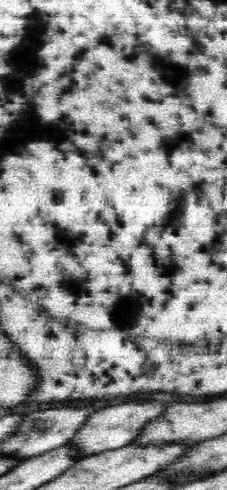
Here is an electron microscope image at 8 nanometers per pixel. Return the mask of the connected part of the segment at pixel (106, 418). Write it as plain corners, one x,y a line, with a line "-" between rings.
156,400
132,402
124,401
123,403
107,406
93,412
84,422
85,426
76,431
76,436
68,442
68,445
74,445
76,451
82,455
82,458
104,452
105,450
116,450
123,446
129,445
140,430
144,429
149,423
158,418
160,414
166,412
168,404
160,403

